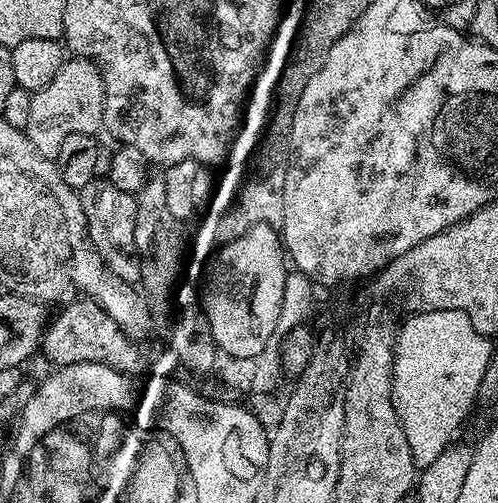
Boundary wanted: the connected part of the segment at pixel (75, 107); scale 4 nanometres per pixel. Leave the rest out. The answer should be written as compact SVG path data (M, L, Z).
M73 57L66 60L63 67L59 67L59 75L47 83L47 87L36 90L31 99L31 116L27 118L25 134L29 136L29 142L39 151L39 155L44 157L57 158L59 147L63 147L63 139L67 135L79 135L80 133L96 134L105 124L103 119L103 107L105 106L105 88L101 72L97 70L95 62L88 57Z

